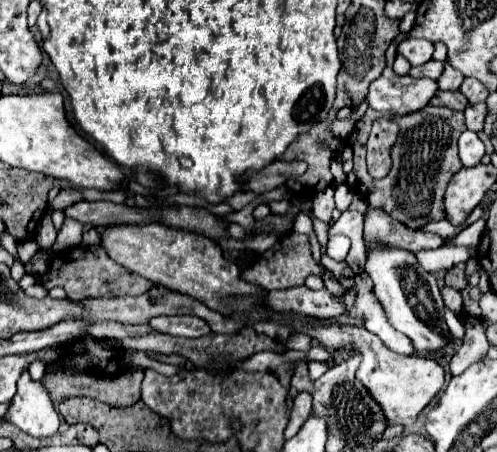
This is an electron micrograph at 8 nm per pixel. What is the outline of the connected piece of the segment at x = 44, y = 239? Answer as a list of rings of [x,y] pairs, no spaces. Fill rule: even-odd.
[[[44,216],[40,220],[40,226],[36,230],[36,242],[38,242],[40,250],[50,250],[54,246],[54,242],[56,242],[56,230],[52,226],[50,216]]]

